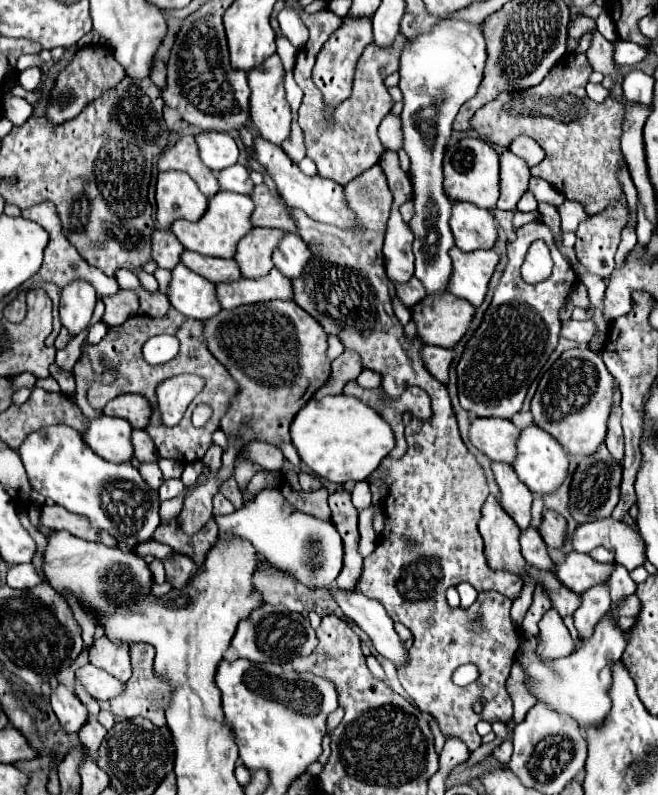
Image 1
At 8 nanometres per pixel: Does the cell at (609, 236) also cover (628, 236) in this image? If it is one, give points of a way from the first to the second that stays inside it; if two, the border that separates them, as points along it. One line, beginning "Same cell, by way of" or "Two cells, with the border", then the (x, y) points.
Two cells, with the border (614, 271), (616, 267), (614, 258), (618, 246), (620, 244), (620, 234), (622, 229), (627, 225), (628, 221)

